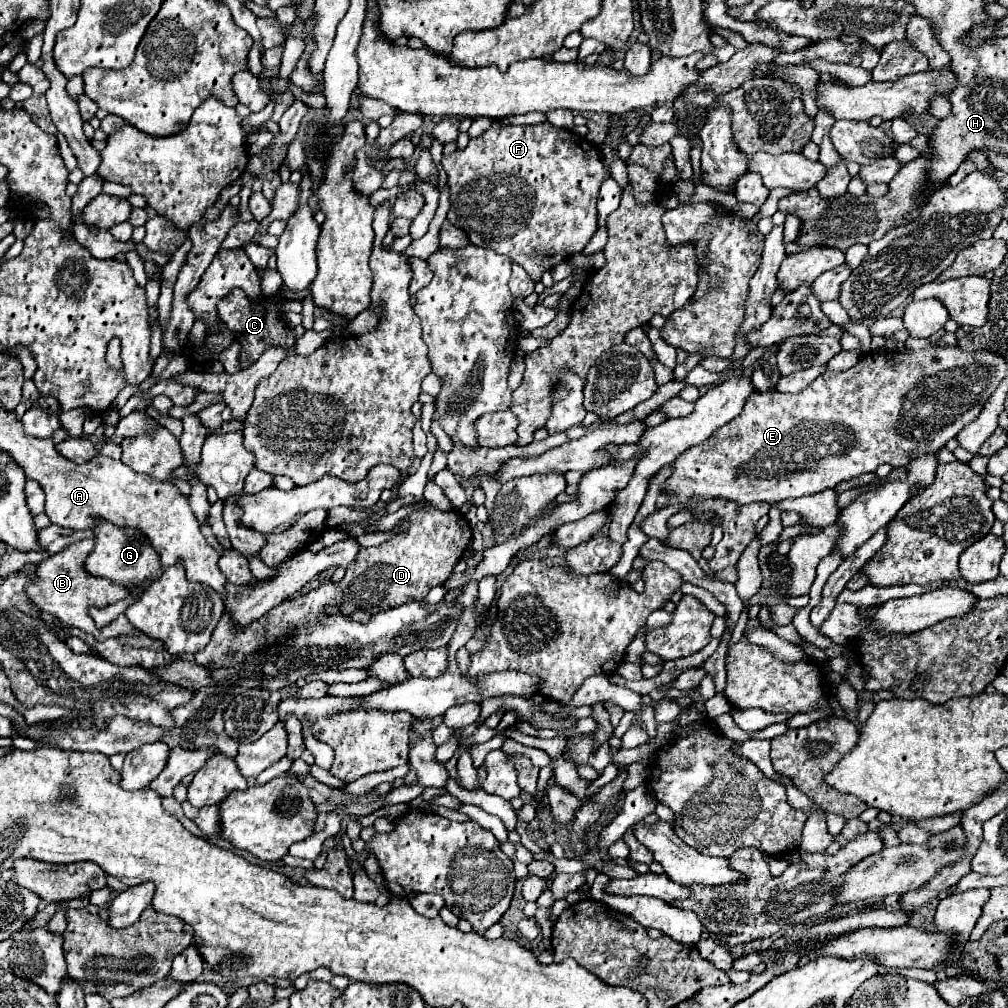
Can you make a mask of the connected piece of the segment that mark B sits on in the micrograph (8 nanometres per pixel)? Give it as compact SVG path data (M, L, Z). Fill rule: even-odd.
M84 539L74 545L68 545L60 553L38 563L36 565L36 581L32 581L26 587L30 601L48 613L54 613L64 625L78 627L86 633L92 633L100 641L104 641L106 637L122 635L122 633L138 633L138 631L130 629L126 615L118 617L118 621L114 621L114 625L106 625L106 629L102 629L102 633L98 633L98 629L94 629L94 621L90 621L86 609L90 609L90 605L110 605L110 601L118 601L122 597L126 597L126 587L106 581L102 577L94 577L94 575L86 573L86 569L82 569L82 561L86 561L86 553L92 547L94 547L94 539Z

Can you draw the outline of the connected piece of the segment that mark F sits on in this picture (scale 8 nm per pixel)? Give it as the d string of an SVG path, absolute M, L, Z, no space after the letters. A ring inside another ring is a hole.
M492 121L492 125L480 137L470 139L470 143L468 143L468 147L464 151L454 151L452 155L444 155L442 157L442 165L444 165L446 173L448 173L448 185L450 185L448 221L452 225L456 225L458 229L462 229L472 245L478 245L478 247L484 247L484 249L492 249L492 251L512 259L512 263L518 263L520 267L524 267L526 273L532 277L532 281L540 281L544 271L554 269L558 263L564 263L568 257L572 257L574 253L582 251L588 245L590 237L596 233L596 219L598 219L596 199L598 199L600 185L606 179L606 171L604 171L604 165L602 165L602 157L600 157L598 145L592 145L584 137L580 139L574 131L556 129L548 121L542 123L542 125L502 125L500 121Z

